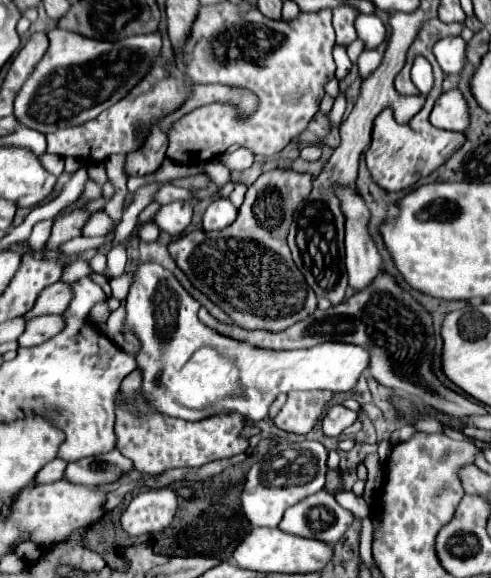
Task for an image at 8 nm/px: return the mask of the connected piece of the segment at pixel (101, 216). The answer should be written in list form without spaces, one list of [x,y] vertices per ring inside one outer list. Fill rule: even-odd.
[[[96,212],[88,224],[84,226],[82,234],[84,236],[104,236],[108,232],[114,232],[116,230],[116,222],[106,214],[106,212]]]

